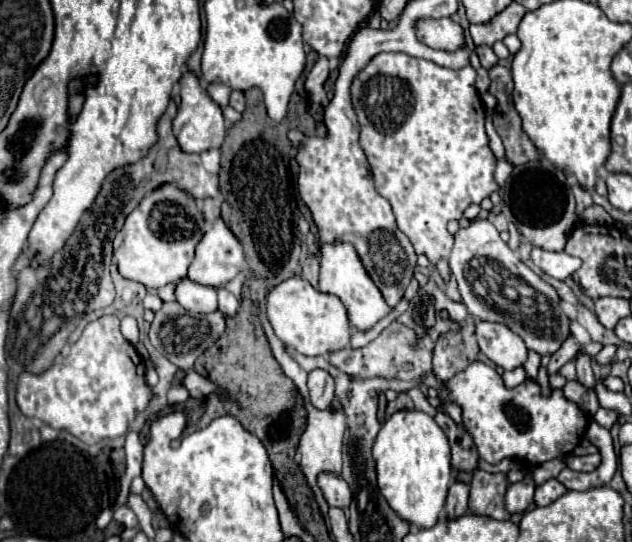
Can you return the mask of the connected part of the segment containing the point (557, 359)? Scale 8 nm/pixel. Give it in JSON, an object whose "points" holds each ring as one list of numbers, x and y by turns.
{"points":[[568,335,566,341,560,345,560,349,550,357,550,363,548,363,548,375,554,375,566,361,574,359,576,353,580,349,580,343,576,341,574,335]]}

